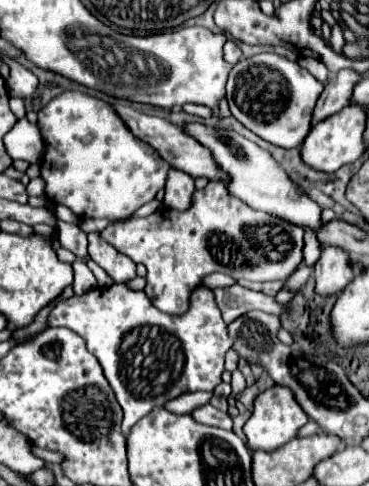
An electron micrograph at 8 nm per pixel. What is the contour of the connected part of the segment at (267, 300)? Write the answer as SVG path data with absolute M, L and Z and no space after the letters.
M233 285L227 289L215 289L213 293L215 293L217 305L219 305L227 325L253 309L261 309L261 311L273 313L273 315L283 315L289 309L289 305L277 303L275 297L245 289L241 285Z

